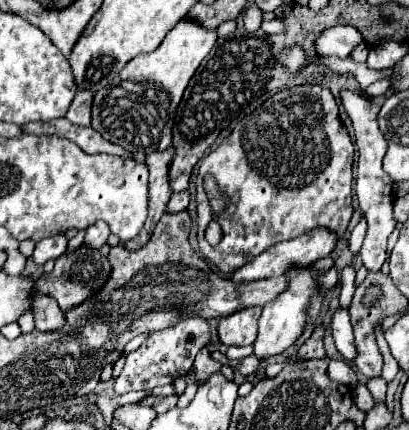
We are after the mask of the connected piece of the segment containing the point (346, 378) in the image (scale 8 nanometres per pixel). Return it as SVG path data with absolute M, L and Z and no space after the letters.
M331 360L332 367L329 370L329 377L336 382L345 384L354 389L358 385L358 378L351 366L344 360Z

